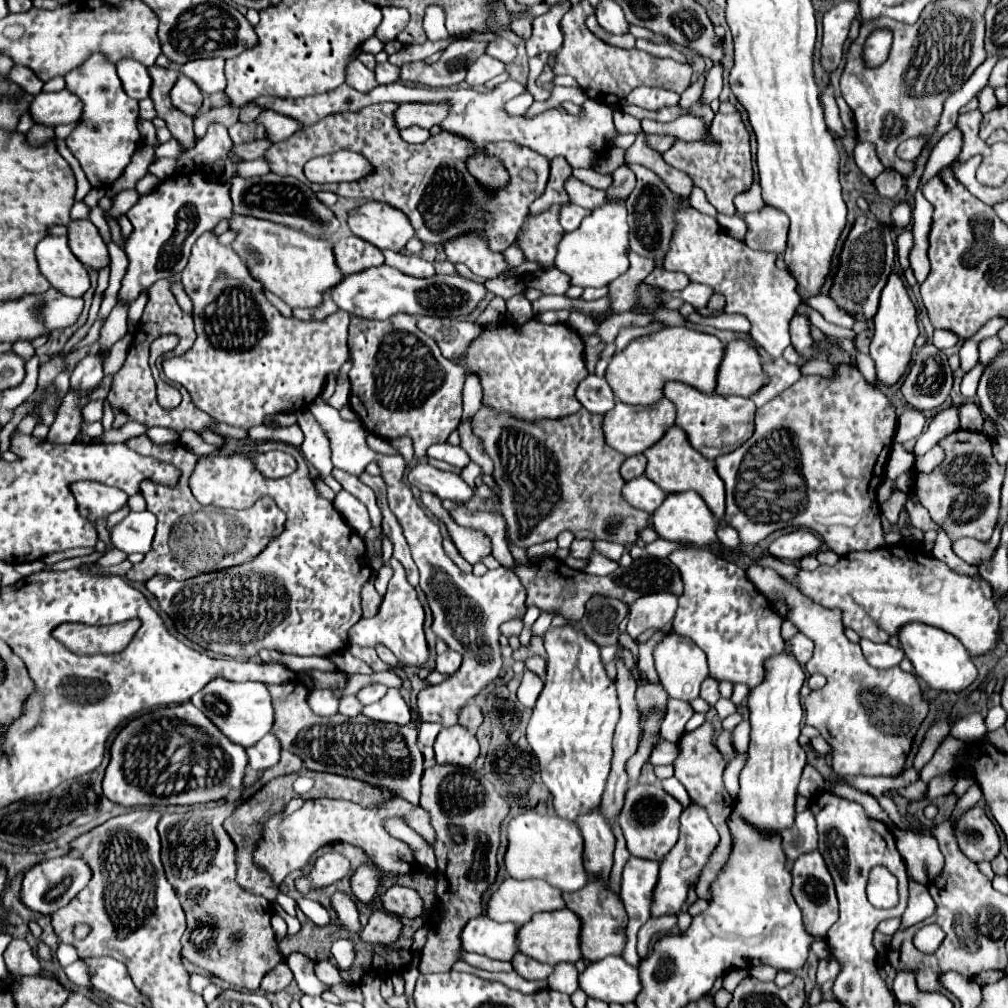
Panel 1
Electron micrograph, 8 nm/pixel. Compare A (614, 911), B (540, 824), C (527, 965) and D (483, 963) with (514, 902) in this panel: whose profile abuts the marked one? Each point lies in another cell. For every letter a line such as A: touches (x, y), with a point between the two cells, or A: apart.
A: touches (563, 899)
B: touches (538, 878)
C: apart
D: apart

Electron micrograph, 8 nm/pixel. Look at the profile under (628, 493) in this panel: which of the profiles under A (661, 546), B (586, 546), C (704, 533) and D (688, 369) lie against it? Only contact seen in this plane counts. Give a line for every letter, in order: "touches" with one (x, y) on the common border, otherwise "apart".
A: apart
B: apart
C: touches (659, 504)
D: apart

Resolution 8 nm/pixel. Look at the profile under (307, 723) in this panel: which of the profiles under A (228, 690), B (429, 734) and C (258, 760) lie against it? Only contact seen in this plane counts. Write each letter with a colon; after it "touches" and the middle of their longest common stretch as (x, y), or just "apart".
A: touches (271, 705)
B: touches (417, 740)
C: touches (277, 740)

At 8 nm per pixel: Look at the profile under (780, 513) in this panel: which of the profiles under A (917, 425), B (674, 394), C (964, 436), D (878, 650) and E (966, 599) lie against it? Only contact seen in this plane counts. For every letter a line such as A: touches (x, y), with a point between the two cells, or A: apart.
A: touches (895, 430)
B: touches (744, 441)
C: apart
D: apart
E: touches (863, 549)

